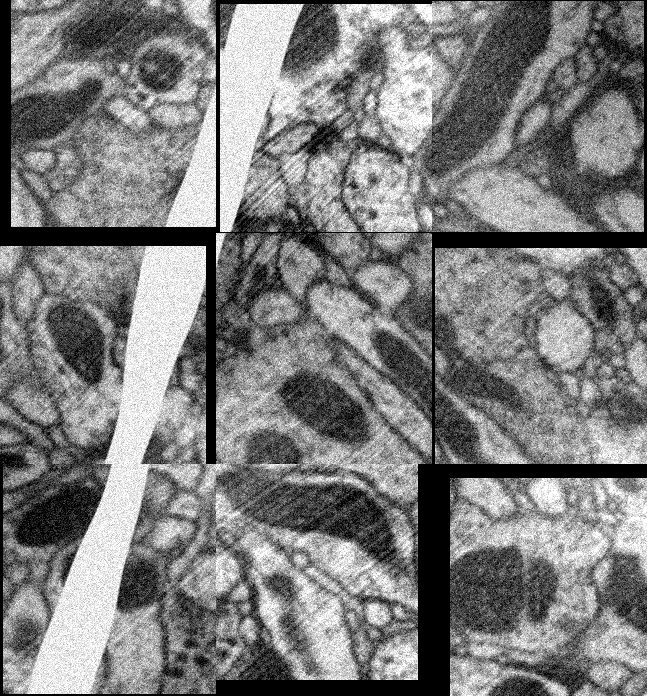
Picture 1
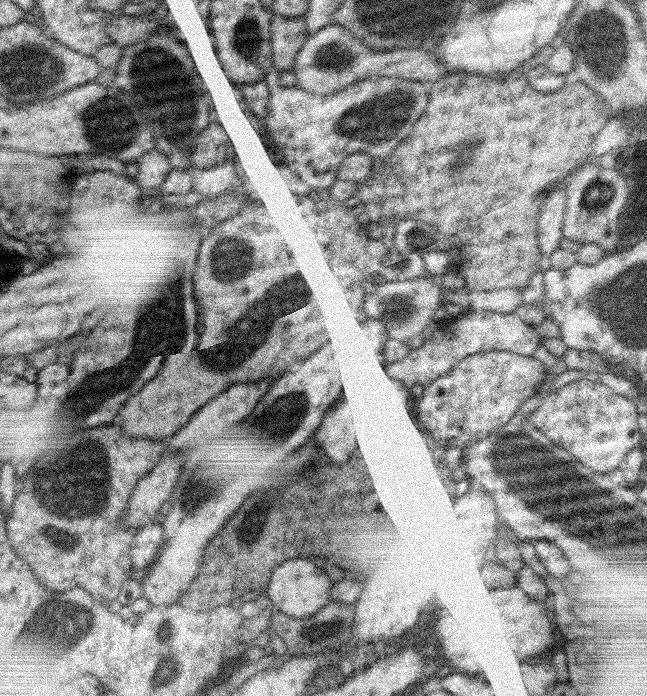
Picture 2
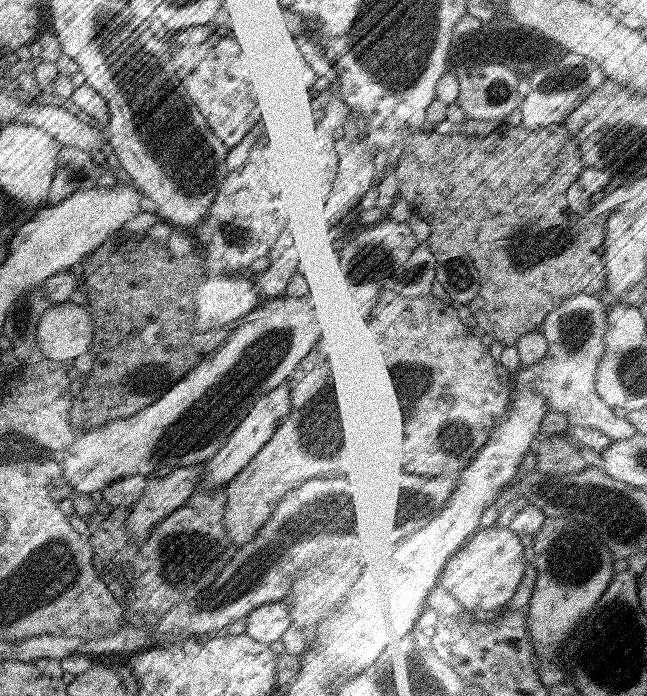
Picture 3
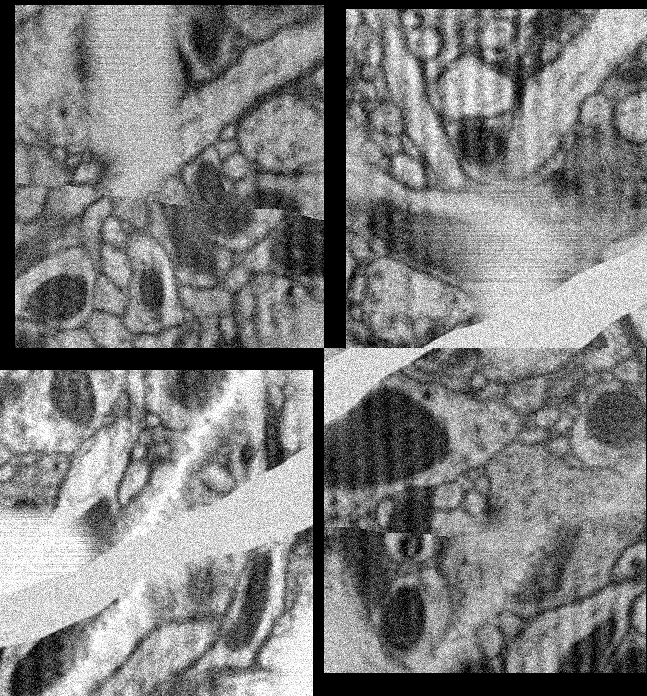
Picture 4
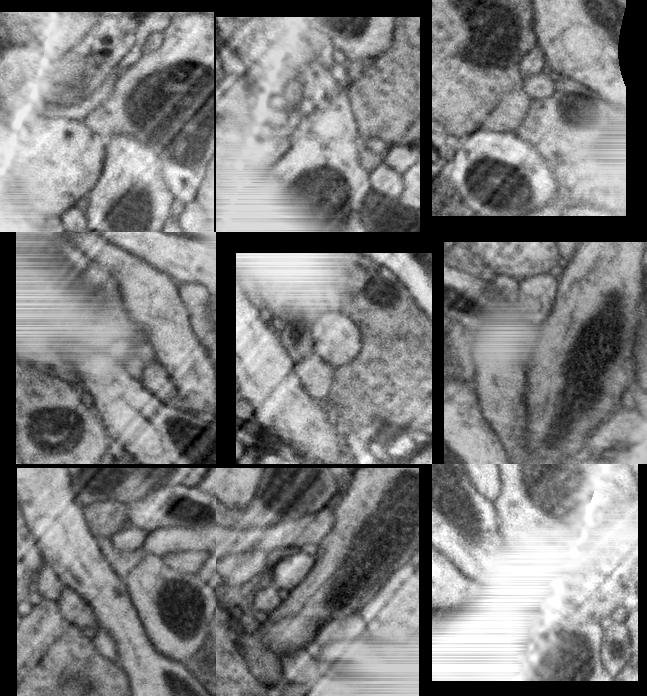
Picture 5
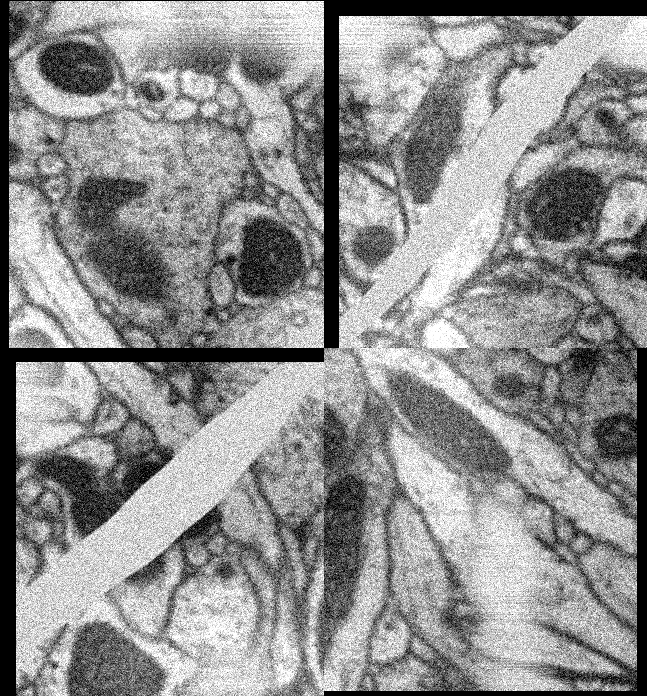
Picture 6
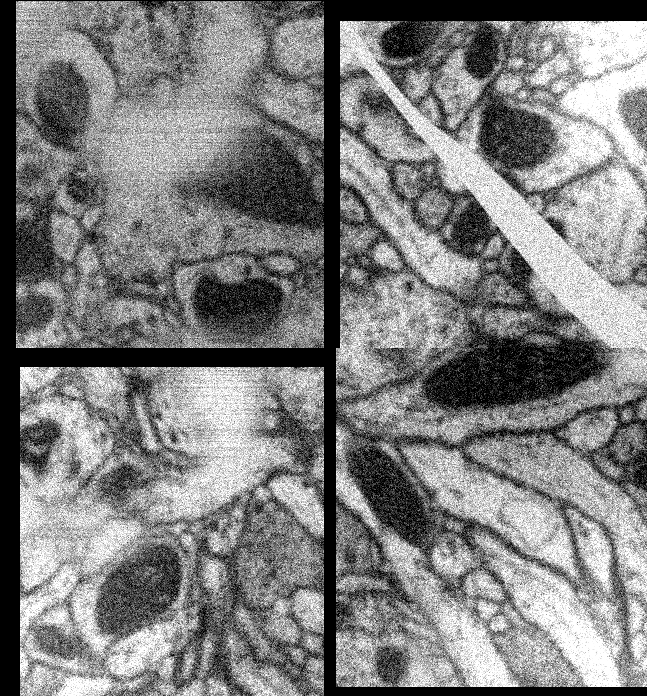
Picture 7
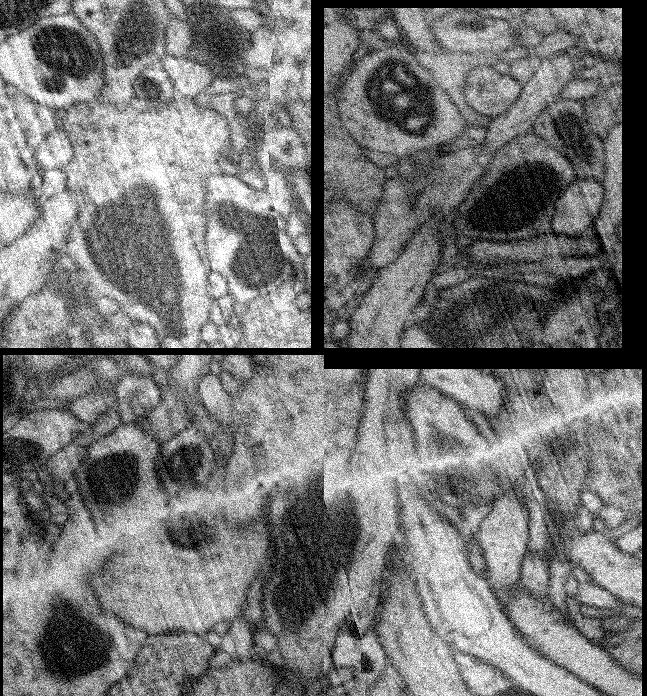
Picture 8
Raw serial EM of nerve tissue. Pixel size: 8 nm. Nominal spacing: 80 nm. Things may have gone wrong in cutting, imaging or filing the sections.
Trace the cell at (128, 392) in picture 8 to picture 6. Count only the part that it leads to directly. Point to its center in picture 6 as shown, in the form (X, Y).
(111, 415)

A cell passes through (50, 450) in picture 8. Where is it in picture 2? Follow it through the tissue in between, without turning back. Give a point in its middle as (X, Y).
(313, 133)

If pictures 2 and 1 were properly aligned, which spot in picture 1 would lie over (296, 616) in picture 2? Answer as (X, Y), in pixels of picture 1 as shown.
(592, 346)

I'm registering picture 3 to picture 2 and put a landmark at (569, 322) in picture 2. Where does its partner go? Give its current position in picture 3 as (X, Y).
(374, 101)

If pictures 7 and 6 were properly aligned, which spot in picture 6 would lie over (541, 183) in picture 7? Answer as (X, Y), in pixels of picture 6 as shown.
(178, 558)

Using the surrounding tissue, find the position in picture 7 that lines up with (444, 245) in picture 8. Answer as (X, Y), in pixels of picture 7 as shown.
(193, 514)

